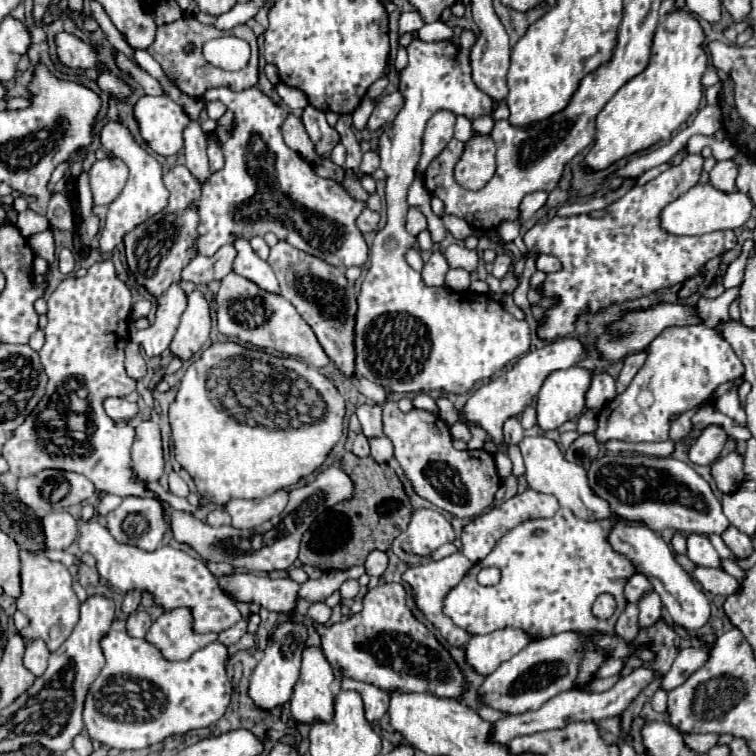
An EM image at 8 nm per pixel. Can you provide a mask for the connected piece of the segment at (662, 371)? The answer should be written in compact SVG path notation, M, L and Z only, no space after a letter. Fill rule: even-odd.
M729 288L715 300L701 298L697 302L701 323L667 328L651 342L649 356L631 380L629 388L623 394L617 394L615 400L599 412L599 428L595 432L599 442L611 438L623 442L665 442L669 440L671 416L681 416L683 412L711 400L717 386L743 376L743 362L735 356L731 344L727 344L723 336L711 328L711 324L730 319L729 304L735 296L739 296L739 288Z

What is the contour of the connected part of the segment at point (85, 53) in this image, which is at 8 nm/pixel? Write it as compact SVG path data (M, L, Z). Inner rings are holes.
M61 32L57 36L57 54L61 62L69 68L93 68L95 66L95 48L77 40L75 36Z

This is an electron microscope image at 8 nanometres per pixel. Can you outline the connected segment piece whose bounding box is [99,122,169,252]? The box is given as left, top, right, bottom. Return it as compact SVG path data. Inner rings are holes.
M117 122L107 124L107 126L101 130L101 144L103 144L103 148L105 148L109 154L121 158L121 160L129 166L129 180L127 180L123 192L119 194L119 198L109 204L105 228L103 228L101 240L99 240L101 252L111 252L119 242L123 242L123 238L125 238L127 232L131 232L135 226L147 222L149 218L153 218L155 214L159 214L159 212L167 206L169 192L167 192L167 188L163 186L161 164L159 164L153 156L149 156L149 154L133 140L131 132L129 132L123 124L117 124Z

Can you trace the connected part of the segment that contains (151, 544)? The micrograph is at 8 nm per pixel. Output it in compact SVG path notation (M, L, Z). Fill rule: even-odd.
M123 498L121 506L107 514L107 530L121 544L153 552L167 530L163 506L155 498Z

